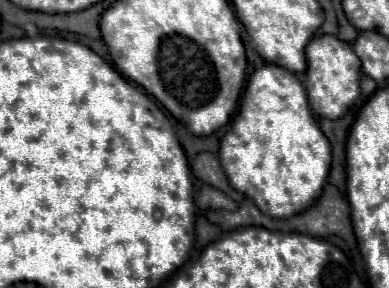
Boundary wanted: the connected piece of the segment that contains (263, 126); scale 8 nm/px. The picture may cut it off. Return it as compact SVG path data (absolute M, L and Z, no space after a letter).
M266 64L258 68L256 72L252 72L246 84L246 92L244 92L238 116L230 124L226 136L222 138L218 156L230 186L242 192L244 196L252 198L256 206L272 218L290 218L296 212L306 210L320 196L324 180L330 170L330 162L332 162L330 142L322 134L316 118L310 112L304 86L292 72L276 64Z

